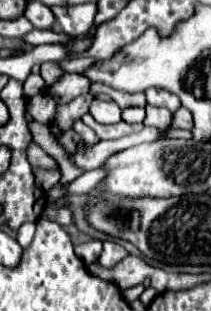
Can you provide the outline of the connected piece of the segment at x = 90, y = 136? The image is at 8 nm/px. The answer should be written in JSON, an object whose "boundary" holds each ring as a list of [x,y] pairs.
{"boundary":[[[77,120],[73,125],[73,129],[83,138],[87,147],[99,142],[95,132],[83,124],[82,120]]]}

